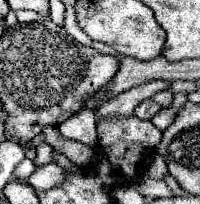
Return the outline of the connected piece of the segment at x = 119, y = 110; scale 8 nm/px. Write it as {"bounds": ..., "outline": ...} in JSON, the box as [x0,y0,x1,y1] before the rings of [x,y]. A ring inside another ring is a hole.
{"bounds":[95,80,169,118],"outline":[[[157,80],[157,82],[149,82],[149,84],[143,84],[143,86],[131,88],[131,90],[123,92],[123,94],[111,98],[109,102],[101,104],[99,108],[95,108],[95,116],[101,116],[101,118],[109,118],[109,116],[115,116],[115,114],[131,116],[139,102],[155,96],[161,90],[167,90],[167,86],[169,86],[169,82]]]}

